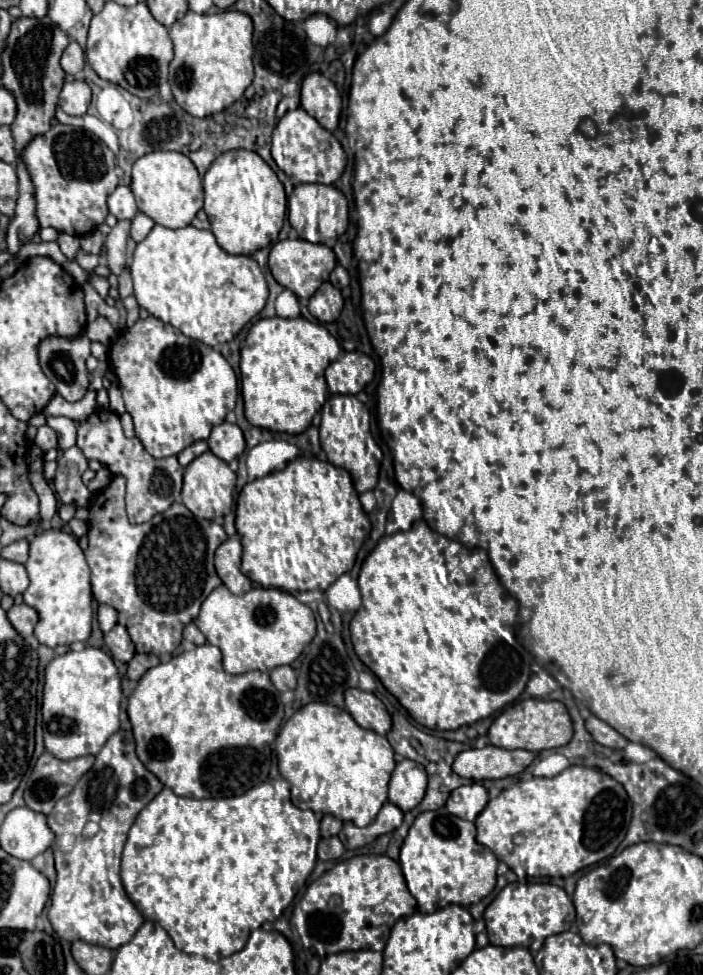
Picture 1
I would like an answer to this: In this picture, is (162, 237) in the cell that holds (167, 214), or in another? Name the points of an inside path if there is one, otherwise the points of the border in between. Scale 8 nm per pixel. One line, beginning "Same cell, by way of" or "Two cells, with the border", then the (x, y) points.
Two cells, with the border (156, 223), (161, 224), (161, 226), (165, 226), (165, 228), (172, 229), (184, 228), (185, 226), (191, 225)

